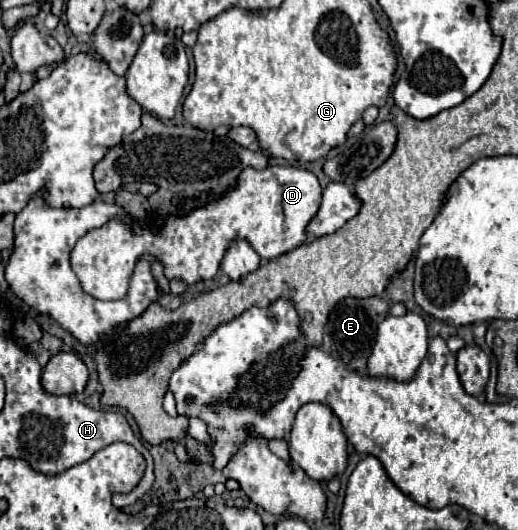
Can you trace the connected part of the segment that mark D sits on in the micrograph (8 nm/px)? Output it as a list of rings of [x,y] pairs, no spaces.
[[[268,166],[264,170],[246,168],[238,178],[236,190],[218,202],[210,202],[206,208],[192,210],[184,218],[168,218],[158,228],[158,234],[140,224],[128,230],[120,220],[110,220],[102,228],[90,230],[72,250],[72,270],[80,278],[84,292],[98,300],[124,298],[134,264],[146,252],[164,264],[166,278],[182,278],[186,284],[194,284],[218,272],[228,244],[236,238],[248,238],[262,260],[272,260],[298,248],[308,236],[308,224],[318,212],[320,198],[322,188],[318,178],[308,170],[294,166]]]

